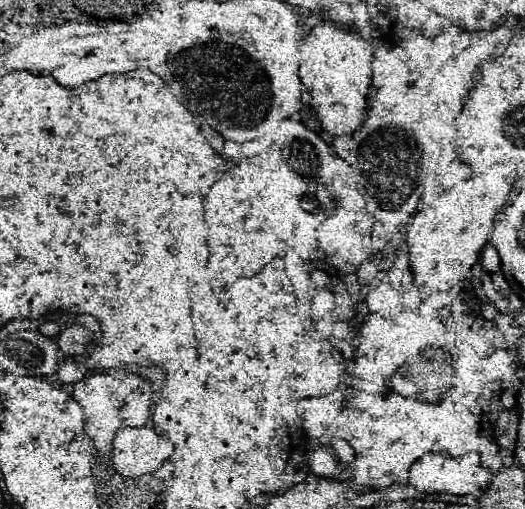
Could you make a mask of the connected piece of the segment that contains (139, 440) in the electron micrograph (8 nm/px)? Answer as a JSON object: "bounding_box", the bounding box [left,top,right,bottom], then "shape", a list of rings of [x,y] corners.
{"bounding_box":[111,426,171,478],"shape":[[[147,426],[121,428],[111,446],[111,460],[113,468],[123,478],[139,478],[143,474],[153,474],[171,452],[171,444]]]}

